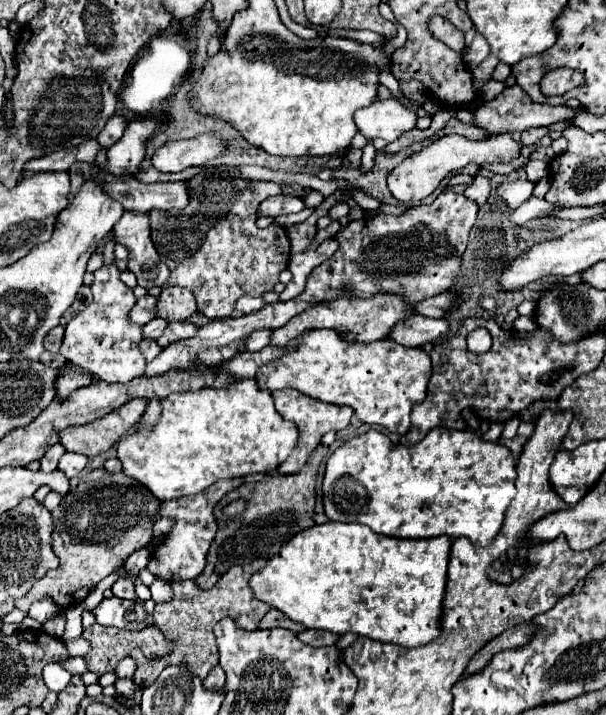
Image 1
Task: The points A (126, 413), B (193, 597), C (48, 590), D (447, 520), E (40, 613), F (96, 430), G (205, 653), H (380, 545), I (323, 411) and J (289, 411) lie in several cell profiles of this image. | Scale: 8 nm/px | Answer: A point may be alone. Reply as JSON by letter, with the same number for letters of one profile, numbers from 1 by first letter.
{"A":1,"B":2,"C":3,"D":4,"E":5,"F":1,"G":2,"H":6,"I":7,"J":7}

